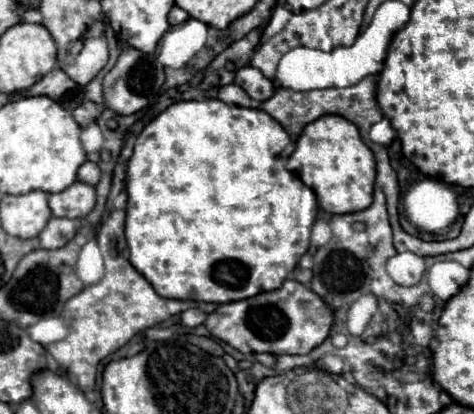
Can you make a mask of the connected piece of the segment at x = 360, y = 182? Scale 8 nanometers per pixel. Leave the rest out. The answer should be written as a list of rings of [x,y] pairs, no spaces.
[[[323,115],[305,127],[295,153],[287,161],[288,169],[315,191],[319,207],[329,215],[363,211],[373,203],[373,185],[377,175],[373,153],[361,141],[357,127],[339,115]]]

